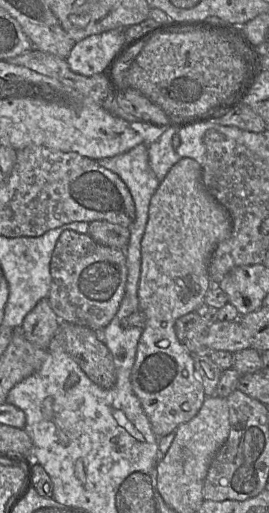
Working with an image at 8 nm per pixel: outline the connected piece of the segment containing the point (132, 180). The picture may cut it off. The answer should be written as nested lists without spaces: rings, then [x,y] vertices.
[[[134,121],[131,123],[131,126],[137,133],[139,133],[142,136],[144,142],[135,146],[133,149],[124,154],[97,161],[99,165],[101,165],[102,167],[117,174],[126,184],[127,188],[129,189],[132,195],[136,210],[135,220],[129,226],[130,237],[128,245],[125,249],[127,265],[127,282],[125,286],[125,295],[123,297],[119,310],[115,315],[120,317],[121,316],[128,317],[134,312],[139,310],[138,288],[142,263],[141,241],[148,220],[149,204],[151,198],[156,192],[158,186],[160,185],[160,181],[156,178],[154,172],[152,171],[149,165],[148,145],[155,142],[168,128],[167,125],[157,125],[142,121]]]

